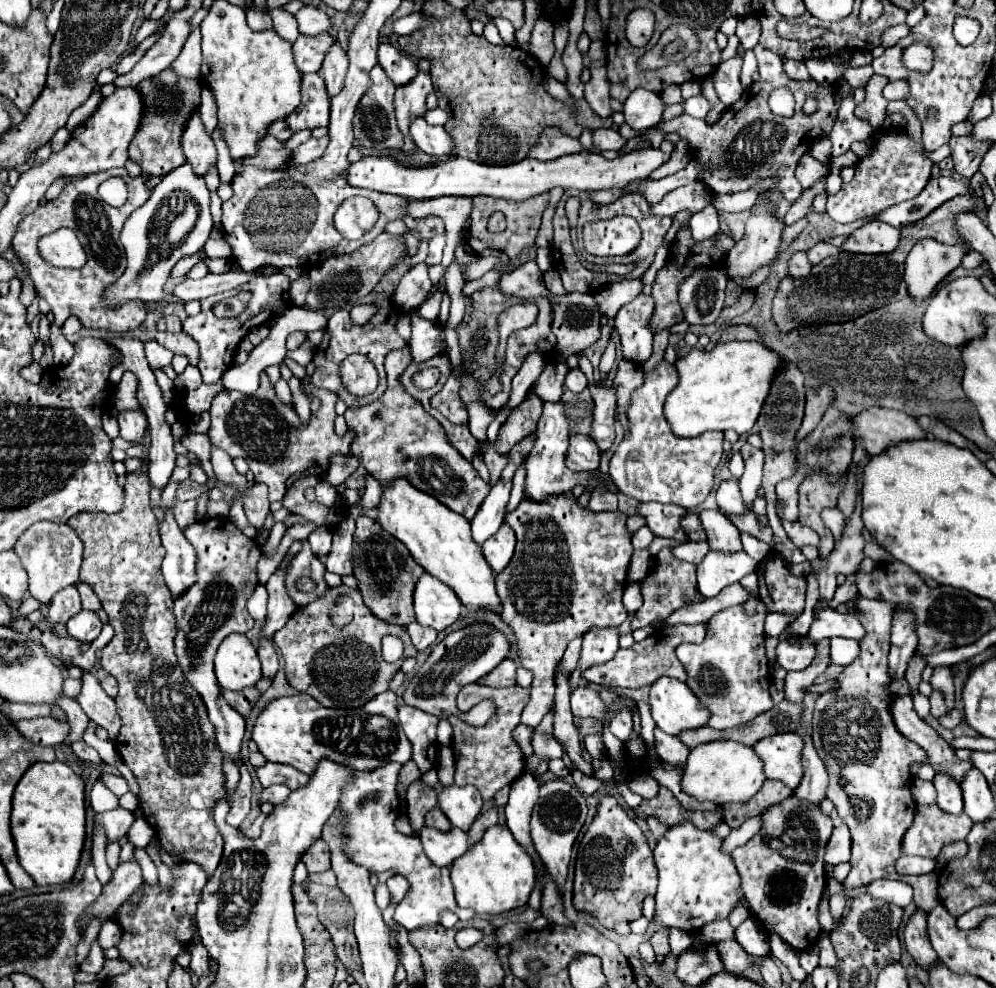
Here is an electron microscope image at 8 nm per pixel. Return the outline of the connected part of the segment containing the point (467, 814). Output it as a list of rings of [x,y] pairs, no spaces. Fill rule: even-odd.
[[[449,786],[439,792],[439,808],[449,818],[451,826],[469,832],[475,818],[481,814],[483,800],[475,786]]]

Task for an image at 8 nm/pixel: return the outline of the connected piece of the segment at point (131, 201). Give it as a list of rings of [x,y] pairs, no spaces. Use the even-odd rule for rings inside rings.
[[[115,168],[115,170],[107,170],[103,174],[91,174],[87,178],[71,180],[71,182],[67,182],[63,192],[55,200],[47,202],[45,206],[39,206],[31,216],[27,216],[19,224],[19,230],[13,238],[13,250],[29,266],[37,296],[47,300],[47,304],[55,316],[53,326],[59,332],[61,332],[63,322],[69,316],[77,316],[79,322],[83,324],[83,328],[107,330],[107,332],[115,332],[115,334],[131,332],[145,320],[143,310],[139,310],[139,302],[129,302],[127,306],[121,306],[119,310],[103,310],[101,302],[103,302],[103,286],[109,286],[111,282],[115,282],[115,278],[119,278],[119,274],[123,274],[123,270],[125,270],[125,254],[123,254],[123,246],[119,242],[119,234],[123,230],[125,220],[131,216],[131,212],[149,200],[151,190],[145,186],[149,176],[151,176],[149,172],[143,172],[139,178],[131,178],[125,168]],[[111,176],[121,176],[129,188],[129,198],[121,208],[113,208],[113,206],[105,204],[103,200],[99,200],[99,196],[97,196],[99,184]],[[65,226],[71,228],[75,234],[79,234],[79,242],[87,252],[87,264],[83,268],[77,268],[77,270],[57,268],[57,266],[51,266],[49,262],[45,262],[43,256],[39,254],[39,248],[37,248],[39,238],[49,232],[55,232],[57,228],[65,228]]]

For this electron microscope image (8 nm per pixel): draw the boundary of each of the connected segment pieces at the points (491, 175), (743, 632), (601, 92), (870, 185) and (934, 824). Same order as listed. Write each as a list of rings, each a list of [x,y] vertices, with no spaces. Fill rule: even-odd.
[[[655,148],[631,152],[615,160],[605,160],[599,154],[581,152],[581,154],[563,156],[551,162],[527,158],[525,162],[517,162],[515,166],[487,166],[487,164],[467,160],[467,158],[449,158],[429,168],[407,168],[391,158],[369,156],[349,166],[349,182],[351,186],[371,188],[371,190],[403,196],[409,200],[427,200],[427,198],[437,198],[437,196],[471,196],[471,198],[493,196],[493,198],[505,198],[505,200],[527,200],[531,196],[549,192],[555,186],[577,188],[583,192],[625,188],[633,180],[649,178],[651,172],[661,168],[665,162],[669,162],[669,156]]]
[[[763,602],[757,604],[753,616],[741,604],[725,608],[707,622],[707,634],[701,644],[687,642],[677,646],[675,654],[689,674],[687,686],[711,710],[711,722],[707,726],[717,730],[735,728],[775,706],[769,694],[771,676],[765,654],[765,616],[767,608]]]
[[[605,60],[591,62],[591,80],[585,84],[585,100],[589,102],[591,110],[597,116],[601,118],[613,116],[613,110],[609,106],[609,84],[607,84]]]
[[[879,130],[873,152],[857,162],[855,176],[849,184],[843,184],[835,196],[827,200],[827,214],[835,222],[855,222],[871,218],[885,208],[915,198],[931,178],[933,162],[923,156],[923,144],[915,144],[905,130]]]
[[[917,806],[915,822],[903,838],[903,856],[937,858],[941,848],[967,838],[973,822],[967,814],[947,814],[939,806]]]

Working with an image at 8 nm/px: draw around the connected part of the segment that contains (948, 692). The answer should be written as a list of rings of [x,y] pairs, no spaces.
[[[937,666],[933,670],[933,676],[931,676],[929,682],[931,682],[933,690],[941,690],[945,694],[947,706],[955,704],[955,698],[953,698],[953,676],[951,676],[949,666]]]

